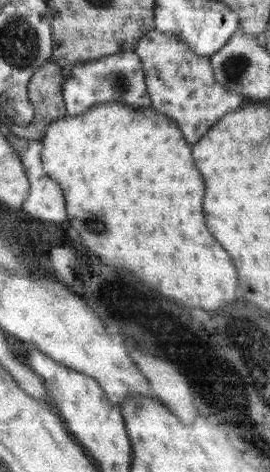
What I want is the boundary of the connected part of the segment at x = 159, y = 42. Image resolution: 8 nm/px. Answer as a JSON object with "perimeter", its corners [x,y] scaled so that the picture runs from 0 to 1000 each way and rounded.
{"perimeter":[[[567,59],[496,100],[526,129],[556,222],[581,237],[648,254],[700,303],[730,303],[759,280],[833,242],[900,220],[900,203],[841,191],[796,169],[774,121],[715,112],[693,91],[633,70]]]}

